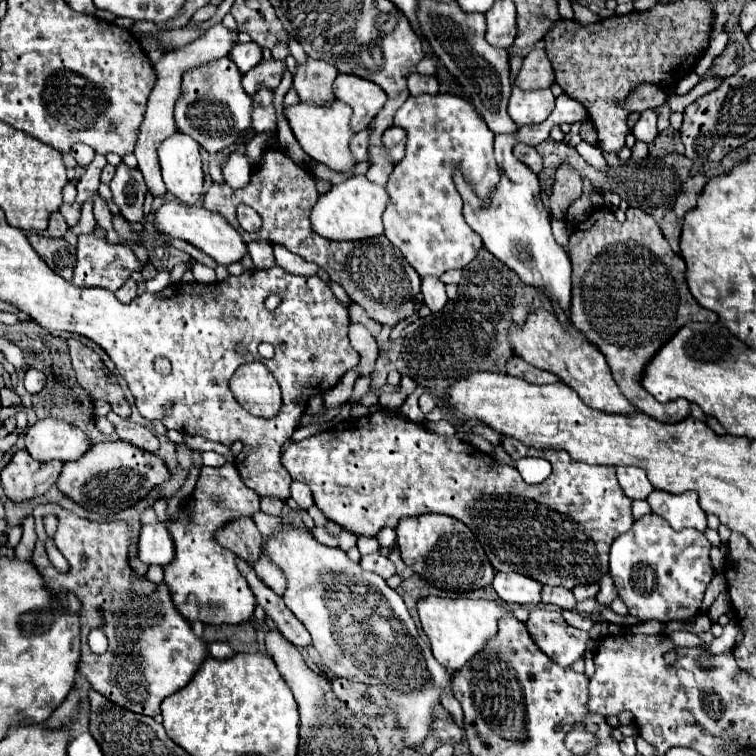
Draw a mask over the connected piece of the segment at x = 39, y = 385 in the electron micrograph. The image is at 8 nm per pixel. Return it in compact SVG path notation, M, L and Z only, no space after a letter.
M28 369L26 373L24 373L24 387L26 387L26 391L28 393L40 393L42 389L44 389L44 385L46 385L46 375L42 373L42 371L38 371L38 369Z

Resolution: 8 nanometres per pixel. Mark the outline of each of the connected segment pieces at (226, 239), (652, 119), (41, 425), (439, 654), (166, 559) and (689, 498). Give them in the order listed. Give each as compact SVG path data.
M176 199L164 201L152 213L152 223L160 233L166 233L170 237L192 243L194 247L198 247L206 255L214 257L216 263L220 263L220 265L230 265L234 261L240 261L246 253L246 245L244 245L242 237L238 235L238 231L234 231L234 227L230 227L230 223L226 223L226 219L222 219L222 215L206 211L202 205L192 205L190 207L190 205L184 205L180 201L176 201Z
M646 109L642 113L642 117L638 119L638 123L632 129L632 135L636 137L636 141L642 141L642 143L652 143L656 139L656 135L658 135L656 113L652 109Z
M40 419L26 431L26 449L36 461L74 461L90 447L86 433L60 419Z
M424 597L418 601L418 615L422 629L426 637L430 639L430 647L434 653L434 659L448 667L450 671L462 669L470 659L474 659L492 637L498 633L498 621L504 615L504 607L498 605L496 601L486 601L486 599L442 599L442 597Z
M160 521L154 525L142 525L138 557L148 565L166 565L174 559L174 541L168 531L168 523Z
M654 489L646 501L648 501L652 513L666 519L668 525L676 531L682 531L686 527L692 527L698 531L706 529L706 513L698 505L696 491L686 491L680 495L674 495L674 493Z

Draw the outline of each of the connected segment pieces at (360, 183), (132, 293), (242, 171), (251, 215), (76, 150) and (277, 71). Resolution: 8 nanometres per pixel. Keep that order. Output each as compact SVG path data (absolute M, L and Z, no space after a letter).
M354 175L334 185L328 193L320 195L318 203L312 209L310 221L318 235L334 241L358 241L368 237L380 237L384 233L382 213L388 205L388 199L390 197L386 193L386 187L368 181L366 175Z
M128 279L128 281L116 291L116 297L118 297L122 303L130 303L136 295L138 295L138 289L136 289L136 281L134 281L134 279Z
M240 145L232 155L230 159L226 161L226 165L222 167L222 173L224 173L224 179L226 179L226 185L230 185L232 189L242 189L248 185L250 181L250 165L248 165L248 159L244 155L244 145Z
M238 205L236 215L238 215L239 225L244 231L256 232L258 231L258 227L262 225L261 217L258 217L256 211L250 209L248 205Z
M76 143L72 147L72 155L74 155L74 159L76 159L76 163L80 167L86 167L94 159L94 149L88 147L88 145L84 145L84 143Z
M262 61L256 67L252 67L248 73L242 75L242 87L248 97L254 97L254 93L264 87L278 87L284 73L284 61Z

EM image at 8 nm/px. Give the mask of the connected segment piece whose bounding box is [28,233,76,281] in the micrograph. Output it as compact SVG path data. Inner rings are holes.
M38 233L28 237L30 245L36 249L36 253L46 261L50 269L54 269L60 277L72 279L72 271L76 265L76 247L72 247L64 239L52 239L52 237L42 237Z

